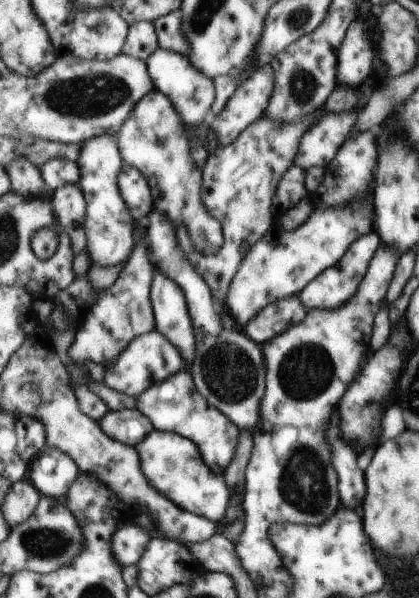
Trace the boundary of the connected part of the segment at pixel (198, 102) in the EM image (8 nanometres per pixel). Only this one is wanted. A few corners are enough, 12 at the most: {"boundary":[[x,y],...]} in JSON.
{"boundary":[[158,47],[145,61],[155,90],[183,118],[195,165],[208,150],[191,128],[210,122],[215,84],[190,59]]}

